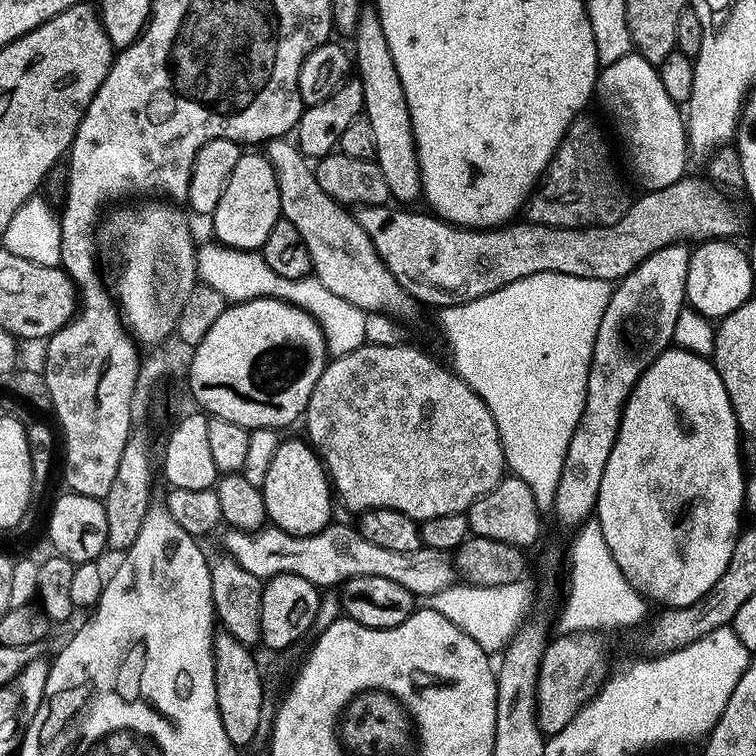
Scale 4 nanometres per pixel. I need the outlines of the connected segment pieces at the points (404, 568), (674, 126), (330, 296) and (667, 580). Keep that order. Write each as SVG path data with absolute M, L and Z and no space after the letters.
M330 522L318 534L309 536L295 536L286 530L275 526L265 526L258 532L238 532L235 530L225 531L224 544L227 555L238 562L244 570L250 570L250 574L261 578L277 576L283 572L298 574L298 578L306 578L306 582L316 585L321 590L335 589L343 585L344 581L351 576L377 576L378 578L390 578L390 582L398 582L406 591L411 592L413 597L427 598L438 594L438 590L446 590L457 579L458 573L454 567L454 560L447 551L430 549L421 546L418 550L403 552L402 550L386 550L374 542L366 542L362 538L359 527L348 524L336 524Z
M635 50L627 52L618 58L618 62L610 62L599 69L596 92L617 134L624 139L628 164L641 189L670 186L684 177L687 169L684 167L690 157L686 120L667 94L657 65L642 58Z
M219 242L211 243L201 243L197 247L196 274L199 283L206 286L214 286L214 290L218 290L218 294L222 294L225 301L243 302L267 298L269 300L281 300L287 304L294 305L296 308L301 308L303 312L310 313L318 322L318 326L324 332L324 341L328 347L328 355L332 358L350 354L366 343L364 334L368 316L358 306L346 302L346 298L338 298L338 294L334 294L334 290L326 290L326 286L322 286L322 282L316 279L315 275L309 274L302 278L282 278L282 274L274 274L274 270L270 270L270 266L266 266L264 257L259 251L247 248L228 248L225 244Z
M669 346L661 352L660 357L641 373L628 401L624 403L622 422L618 430L618 438L614 442L614 450L610 450L610 458L606 458L606 470L602 473L602 482L596 499L594 519L602 526L602 538L606 538L606 546L622 574L628 579L628 585L635 588L641 596L649 601L657 600L664 608L685 608L698 602L722 578L726 566L730 562L730 554L736 545L736 538L741 531L740 508L745 507L744 482L745 469L742 467L742 437L736 426L736 415L730 406L730 398L726 394L726 386L722 386L722 378L718 374L711 359L699 356L679 346Z

